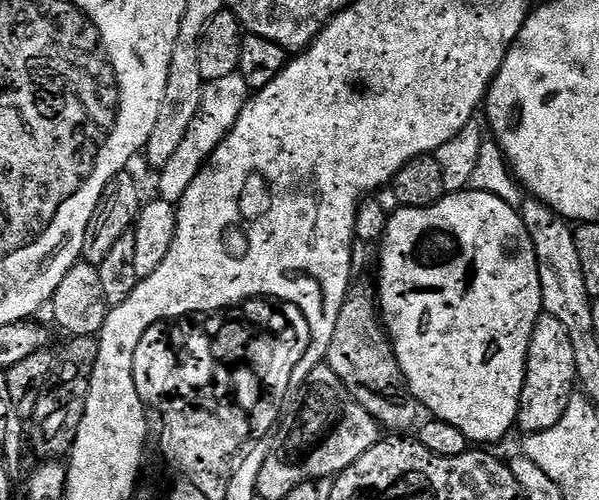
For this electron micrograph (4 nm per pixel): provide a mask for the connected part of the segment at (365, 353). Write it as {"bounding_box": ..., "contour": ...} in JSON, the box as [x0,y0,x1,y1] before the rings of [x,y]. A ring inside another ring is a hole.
{"bounding_box":[326,278,422,433],"contour":[[[357,278],[349,287],[342,313],[338,313],[338,325],[334,325],[326,366],[338,373],[354,401],[358,401],[358,405],[362,405],[381,428],[388,430],[389,427],[392,433],[408,433],[412,426],[412,430],[417,426],[422,408],[398,365],[398,357],[382,322],[376,284],[371,278]]]}

